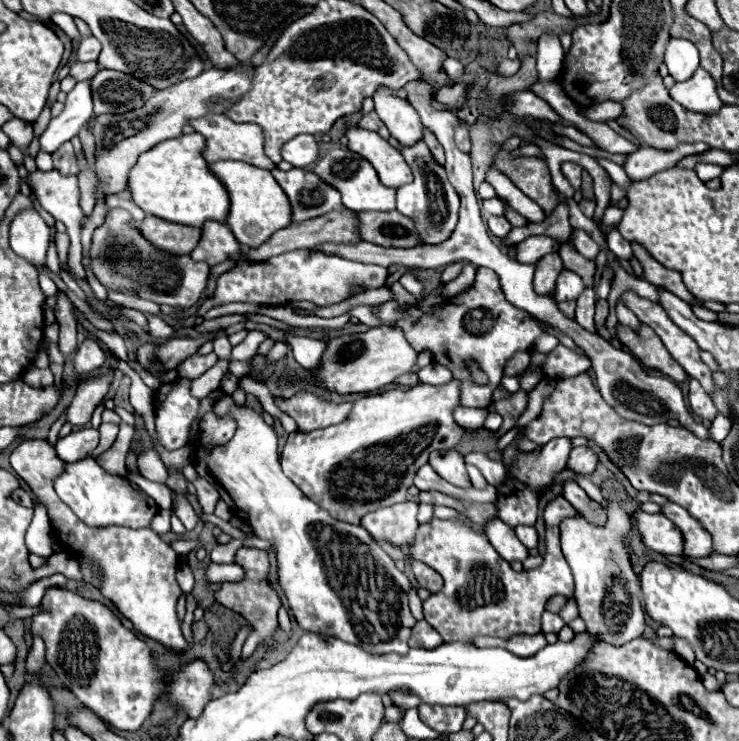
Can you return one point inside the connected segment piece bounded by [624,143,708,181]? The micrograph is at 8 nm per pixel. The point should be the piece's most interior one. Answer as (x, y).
(646, 162)

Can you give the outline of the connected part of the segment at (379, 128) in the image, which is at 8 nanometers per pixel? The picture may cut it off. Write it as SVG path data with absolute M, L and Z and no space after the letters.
M370 111L370 113L362 115L362 119L360 119L360 123L358 123L358 125L360 125L360 127L364 127L364 129L372 129L372 131L380 133L384 139L388 139L388 137L390 137L388 127L380 121L380 117L378 117L378 113L376 113L376 111Z

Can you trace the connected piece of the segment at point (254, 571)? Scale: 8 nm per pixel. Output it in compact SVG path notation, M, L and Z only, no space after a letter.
M240 549L236 553L236 563L242 565L246 569L246 577L244 581L238 581L232 585L232 593L220 593L216 591L216 601L222 603L224 607L240 613L262 639L274 639L276 631L278 631L278 619L276 613L280 609L280 597L278 593L274 593L274 589L268 585L266 581L266 573L268 573L268 557L266 551L258 551L258 549Z

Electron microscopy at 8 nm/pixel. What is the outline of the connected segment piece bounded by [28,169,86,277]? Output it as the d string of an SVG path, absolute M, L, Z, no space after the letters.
M36 169L34 173L28 173L28 185L32 189L32 193L36 195L38 203L42 205L42 209L46 209L56 221L62 221L68 227L68 235L70 235L70 255L68 255L68 267L74 271L74 275L78 277L86 277L84 267L80 263L82 259L82 247L80 247L80 235L82 235L82 223L86 219L82 207L80 207L80 189L78 189L78 177L76 175L62 175L60 171L52 169L52 171L40 171Z

